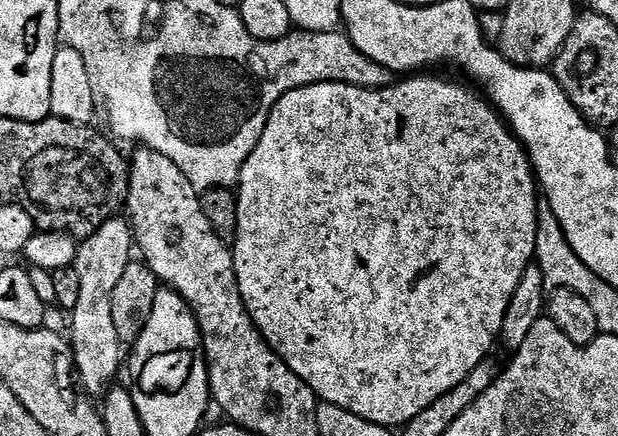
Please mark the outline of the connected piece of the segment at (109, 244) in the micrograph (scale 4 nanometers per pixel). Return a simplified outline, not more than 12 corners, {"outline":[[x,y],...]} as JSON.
{"outline":[[125,219],[78,244],[80,302],[68,340],[85,395],[110,391],[124,364],[112,290],[132,263]]}

